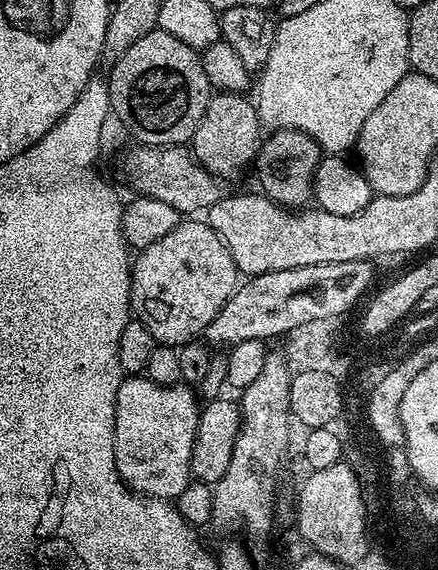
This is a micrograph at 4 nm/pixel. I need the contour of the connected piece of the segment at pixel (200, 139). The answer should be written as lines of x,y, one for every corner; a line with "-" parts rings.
215,93
192,139
194,159
219,180
234,178
237,174
244,173
246,166
248,170
258,157
258,150
264,141
264,127
258,118
258,107
246,97
245,93

